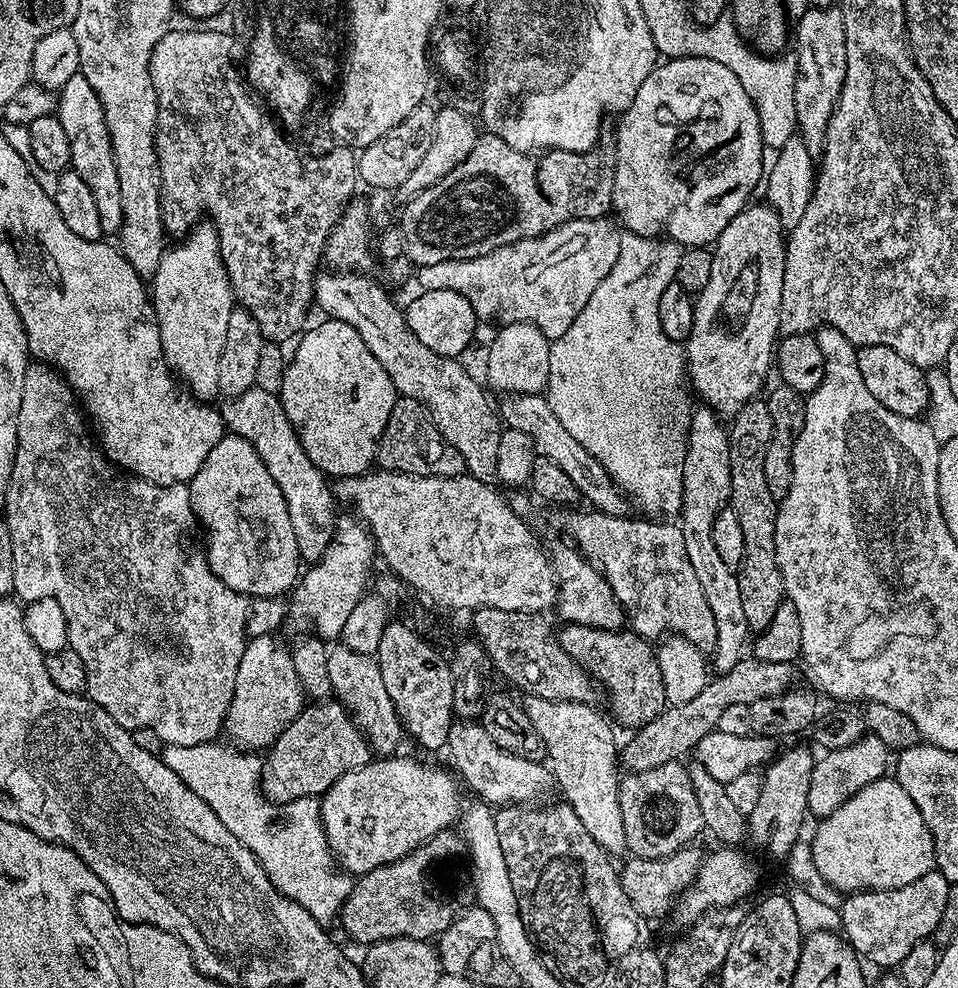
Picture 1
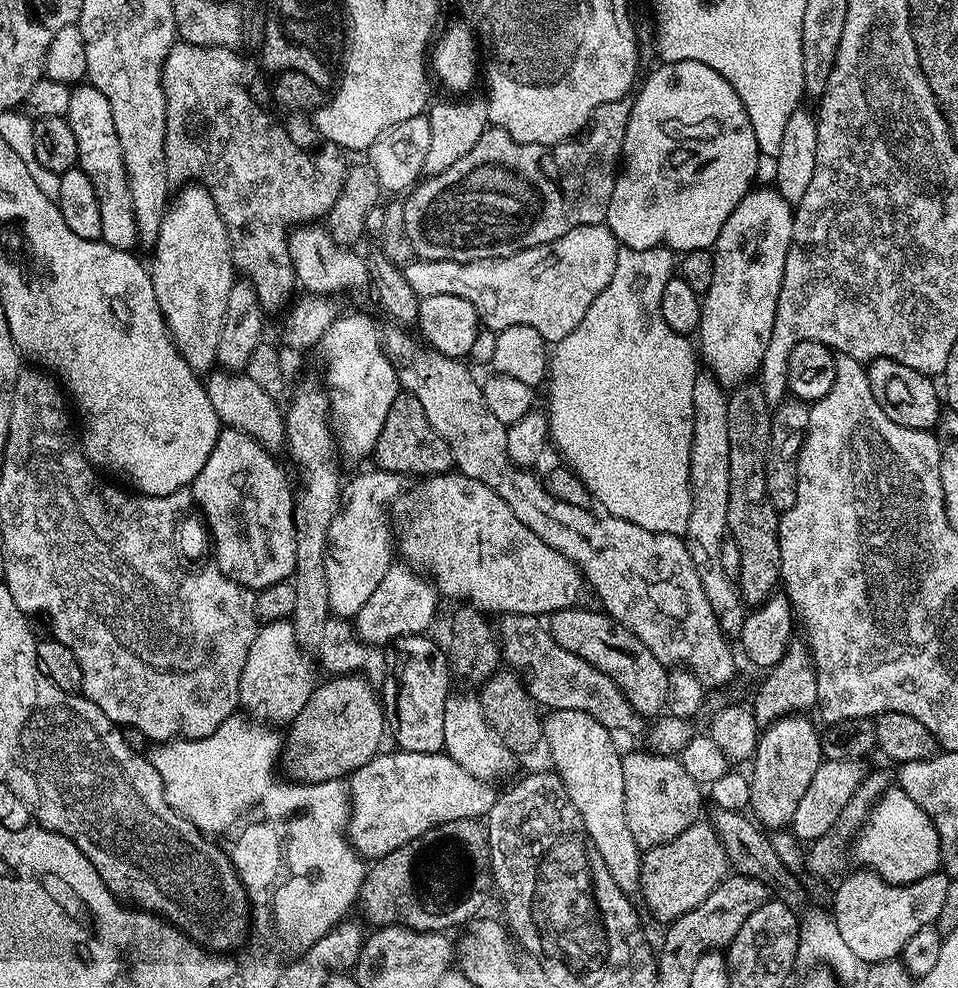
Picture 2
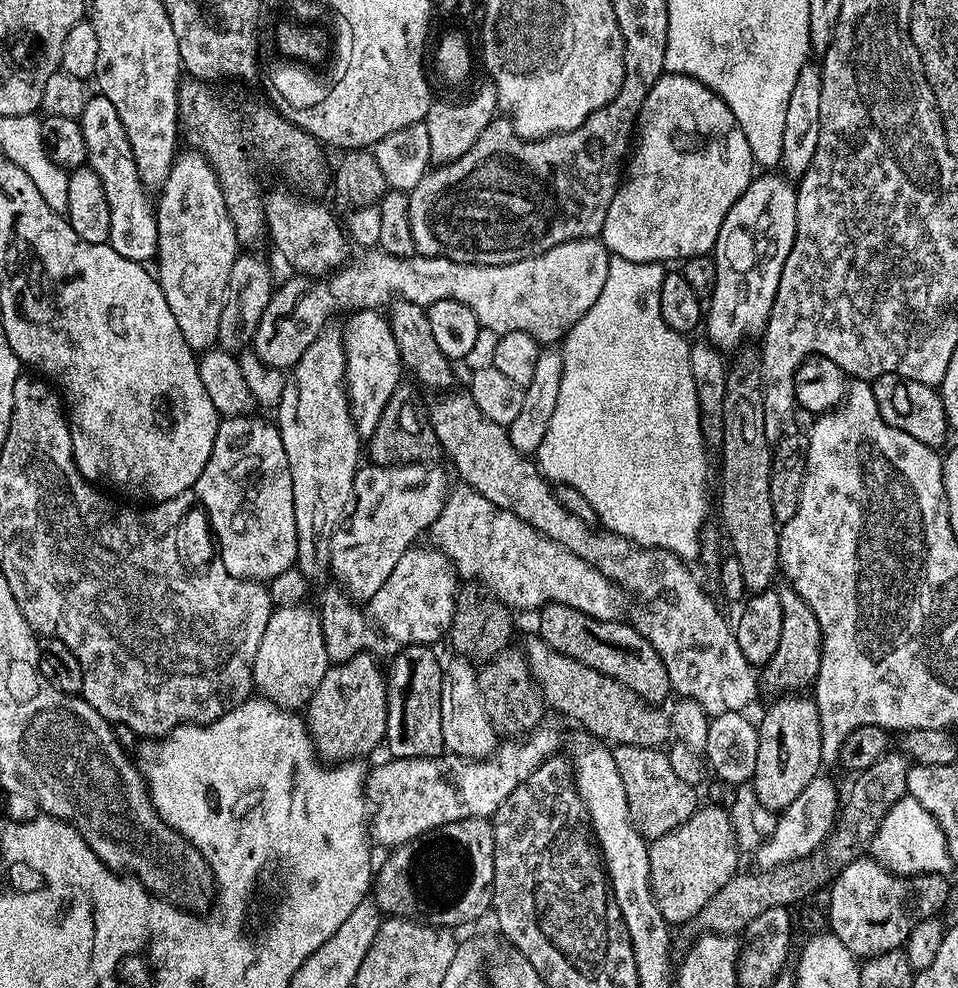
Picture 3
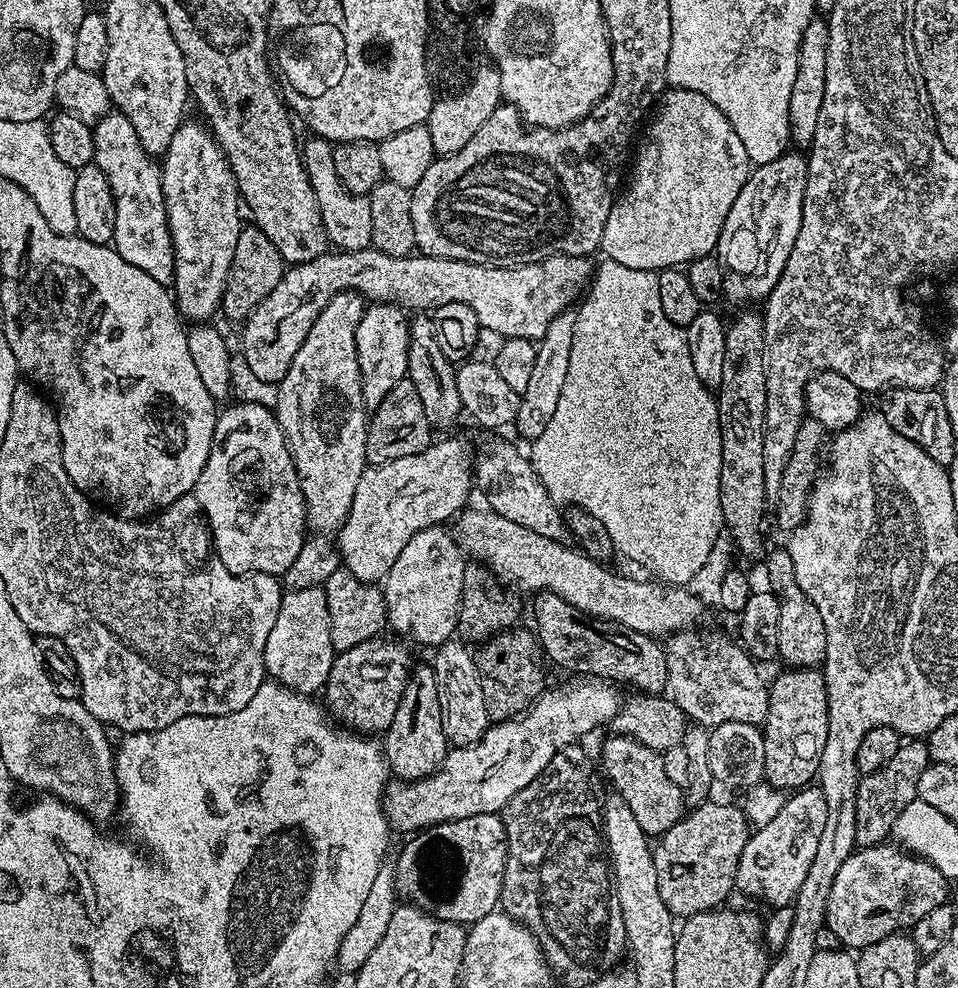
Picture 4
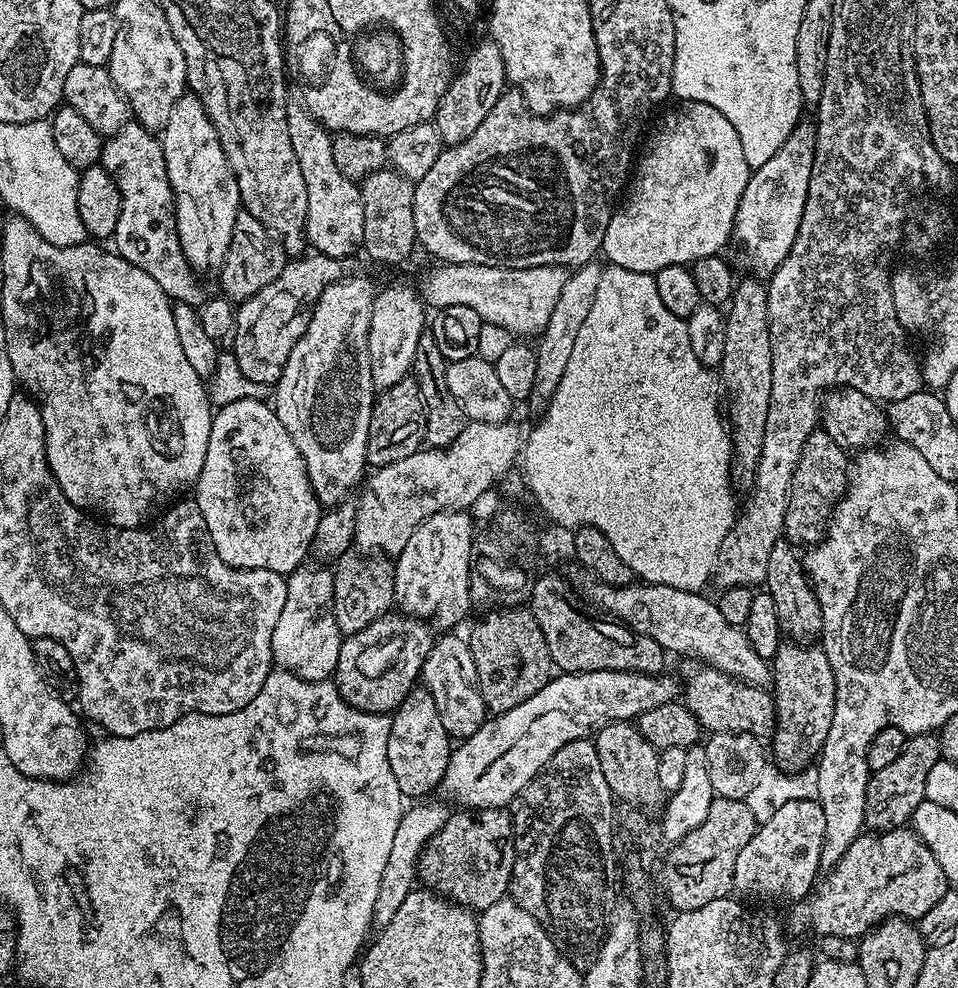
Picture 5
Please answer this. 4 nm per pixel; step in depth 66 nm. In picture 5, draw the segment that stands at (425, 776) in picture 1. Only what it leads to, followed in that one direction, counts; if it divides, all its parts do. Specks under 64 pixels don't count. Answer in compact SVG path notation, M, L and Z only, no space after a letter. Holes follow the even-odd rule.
M610 670L553 675L548 683L542 686L542 690L538 690L538 694L530 694L530 698L522 702L522 706L514 706L514 710L489 715L482 727L474 730L474 734L463 737L462 742L453 747L452 755L448 757L446 774L440 783L442 792L449 796L447 799L453 805L456 803L456 806L464 810L507 809L514 797L548 765L550 758L554 758L554 754L558 754L562 746L566 746L566 742L591 737L608 724L635 721L642 714L654 710L654 706L673 703L681 695L682 688L677 677L675 680L668 675L647 676L641 672Z

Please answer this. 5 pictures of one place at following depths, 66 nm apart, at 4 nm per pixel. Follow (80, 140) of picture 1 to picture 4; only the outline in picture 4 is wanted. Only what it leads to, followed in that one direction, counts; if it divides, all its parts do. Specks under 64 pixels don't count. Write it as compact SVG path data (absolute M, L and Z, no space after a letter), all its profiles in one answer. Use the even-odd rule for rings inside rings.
M110 110L100 117L92 130L92 163L102 170L110 190L114 194L114 234L112 244L116 253L130 266L146 270L154 282L168 286L176 263L172 253L172 239L166 218L166 206L162 194L161 165L138 142L134 126L120 112Z

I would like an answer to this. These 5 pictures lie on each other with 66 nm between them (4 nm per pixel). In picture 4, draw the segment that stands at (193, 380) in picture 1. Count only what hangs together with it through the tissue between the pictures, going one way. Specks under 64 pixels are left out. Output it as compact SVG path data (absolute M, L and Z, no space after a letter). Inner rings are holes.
M181 123L174 138L170 138L170 146L162 157L160 174L176 263L170 288L185 321L208 322L221 307L230 262L234 262L234 246L238 246L242 227L242 197L236 189L228 159L211 131L203 123L188 123Z

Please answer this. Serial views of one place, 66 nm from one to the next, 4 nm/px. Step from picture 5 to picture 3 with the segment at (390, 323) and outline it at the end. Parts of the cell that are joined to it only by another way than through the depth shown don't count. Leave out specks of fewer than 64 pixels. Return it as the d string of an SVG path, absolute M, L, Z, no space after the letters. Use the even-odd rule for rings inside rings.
M356 310L347 320L348 325L342 328L346 354L344 382L356 433L361 438L367 438L374 434L374 426L378 426L378 418L382 418L382 410L386 410L390 394L394 394L394 390L402 383L402 365L387 315L376 310Z

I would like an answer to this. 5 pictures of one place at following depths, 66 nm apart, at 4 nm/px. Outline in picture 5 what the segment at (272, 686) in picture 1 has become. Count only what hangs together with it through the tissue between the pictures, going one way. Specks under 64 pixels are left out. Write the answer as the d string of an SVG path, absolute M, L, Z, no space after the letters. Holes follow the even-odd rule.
M305 562L287 573L286 603L274 625L272 658L277 669L293 672L303 680L332 680L336 675L342 633L334 618L332 568Z

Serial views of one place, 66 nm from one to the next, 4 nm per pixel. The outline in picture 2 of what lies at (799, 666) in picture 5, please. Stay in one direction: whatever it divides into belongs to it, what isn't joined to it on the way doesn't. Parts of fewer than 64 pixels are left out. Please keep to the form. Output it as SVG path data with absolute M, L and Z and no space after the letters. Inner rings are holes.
M804 714L784 716L759 733L756 754L750 764L750 788L754 793L754 808L756 804L755 819L765 829L787 829L791 825L794 810L798 810L798 798L806 794L814 778L814 770L818 770L822 762L820 732L808 718Z

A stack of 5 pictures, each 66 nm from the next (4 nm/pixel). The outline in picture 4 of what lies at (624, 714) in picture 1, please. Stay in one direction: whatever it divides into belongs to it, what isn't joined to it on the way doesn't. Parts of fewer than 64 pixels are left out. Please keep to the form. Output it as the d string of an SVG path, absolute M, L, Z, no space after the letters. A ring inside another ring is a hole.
M537 592L531 600L532 612L536 615L534 631L545 657L549 656L552 660L576 660L577 666L589 677L606 680L617 686L629 684L630 687L636 688L632 690L640 694L660 694L667 689L666 652L659 639L629 628L621 628L613 620L597 620L595 616L588 616L570 606L570 602L558 598L558 594L553 592Z

